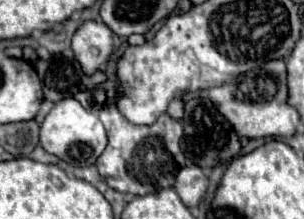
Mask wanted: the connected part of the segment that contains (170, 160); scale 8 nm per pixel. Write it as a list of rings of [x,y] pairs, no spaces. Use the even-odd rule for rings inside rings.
[[[115,93],[111,105],[103,107],[99,119],[107,129],[107,149],[97,159],[97,169],[105,183],[119,193],[131,195],[149,195],[157,193],[163,187],[173,187],[175,177],[181,167],[185,167],[185,155],[179,147],[179,139],[183,135],[183,123],[163,113],[153,125],[133,125],[127,121],[117,109],[121,93]]]

